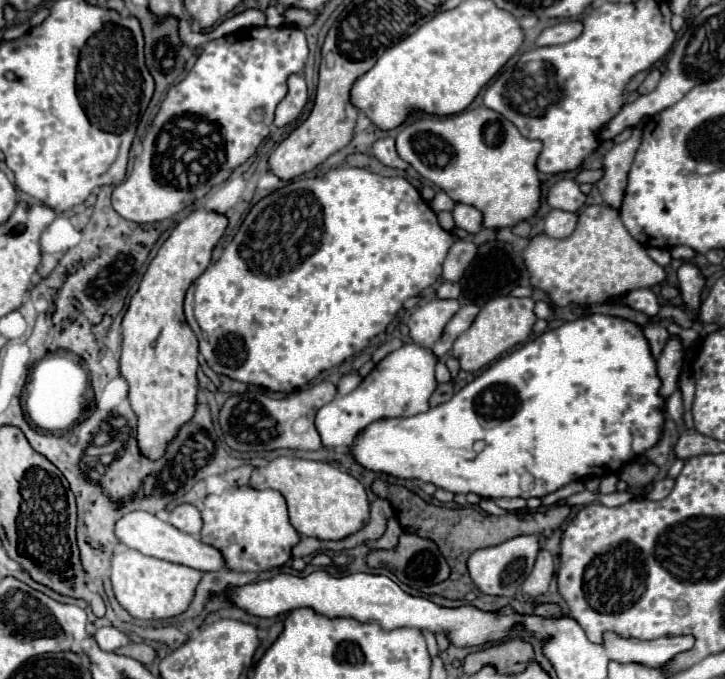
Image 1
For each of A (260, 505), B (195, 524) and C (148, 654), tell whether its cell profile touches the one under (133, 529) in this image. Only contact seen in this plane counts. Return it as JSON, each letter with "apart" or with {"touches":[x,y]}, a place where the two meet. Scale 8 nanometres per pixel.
{"A":{"touches":[215,548]},"B":{"touches":[179,529]},"C":"apart"}

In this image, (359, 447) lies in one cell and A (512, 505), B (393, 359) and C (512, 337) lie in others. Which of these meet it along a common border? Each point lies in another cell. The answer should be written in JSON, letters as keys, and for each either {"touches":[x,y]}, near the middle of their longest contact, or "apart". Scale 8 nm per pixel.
{"A":{"touches":[511,497]},"B":{"touches":[386,418]},"C":{"touches":[501,356]}}

